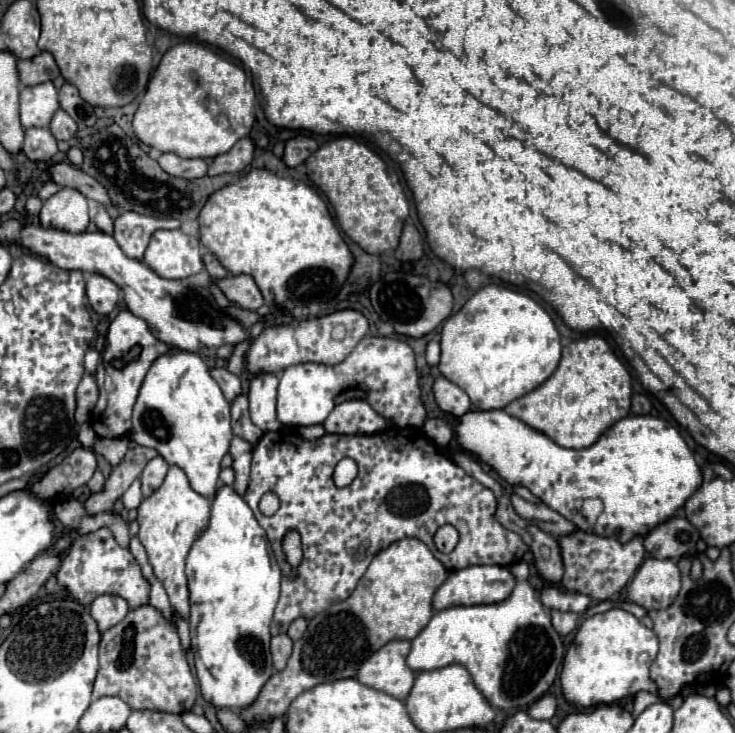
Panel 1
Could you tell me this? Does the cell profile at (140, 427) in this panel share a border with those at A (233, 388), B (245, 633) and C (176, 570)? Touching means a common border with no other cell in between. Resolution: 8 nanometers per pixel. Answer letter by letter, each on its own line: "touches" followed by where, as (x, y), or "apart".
A: touches (218, 385)
B: touches (216, 493)
C: touches (189, 482)

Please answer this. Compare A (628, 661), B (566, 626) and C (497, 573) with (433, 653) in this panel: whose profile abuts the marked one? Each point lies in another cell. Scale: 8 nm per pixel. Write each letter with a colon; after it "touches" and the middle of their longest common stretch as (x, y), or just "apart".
A: touches (562, 661)
B: touches (554, 627)
C: touches (478, 603)

